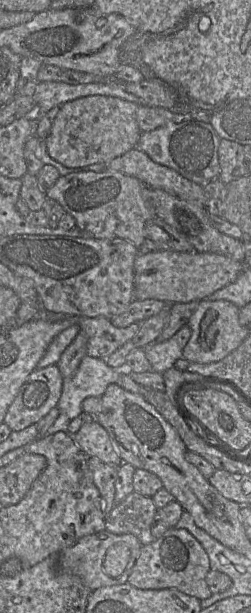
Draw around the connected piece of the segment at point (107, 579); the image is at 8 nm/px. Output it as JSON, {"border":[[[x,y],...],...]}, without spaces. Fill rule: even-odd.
{"border":[[[107,530],[85,536],[73,546],[63,550],[56,558],[56,565],[60,571],[79,577],[91,591],[101,587],[122,585],[128,583],[128,577],[140,555],[142,544],[133,534],[114,534]],[[114,544],[124,544],[130,549],[130,559],[125,571],[117,578],[108,576],[103,570],[103,561],[107,550]]]}

